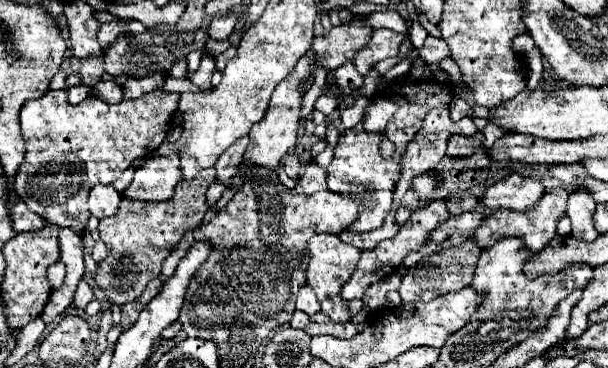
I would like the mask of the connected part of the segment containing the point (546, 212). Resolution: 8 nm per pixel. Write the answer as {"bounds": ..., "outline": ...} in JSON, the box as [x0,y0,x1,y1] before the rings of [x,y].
{"bounds":[475,187,569,251],"outline":[[[557,187],[557,189],[549,189],[543,199],[529,211],[509,211],[509,209],[499,209],[499,211],[493,211],[481,225],[479,229],[475,231],[475,243],[479,249],[489,249],[493,247],[499,239],[505,239],[505,237],[521,237],[525,247],[529,251],[541,251],[543,247],[547,247],[547,243],[555,237],[555,229],[557,229],[557,223],[561,217],[565,217],[565,211],[567,211],[567,197],[569,193],[563,189],[563,187]]]}

